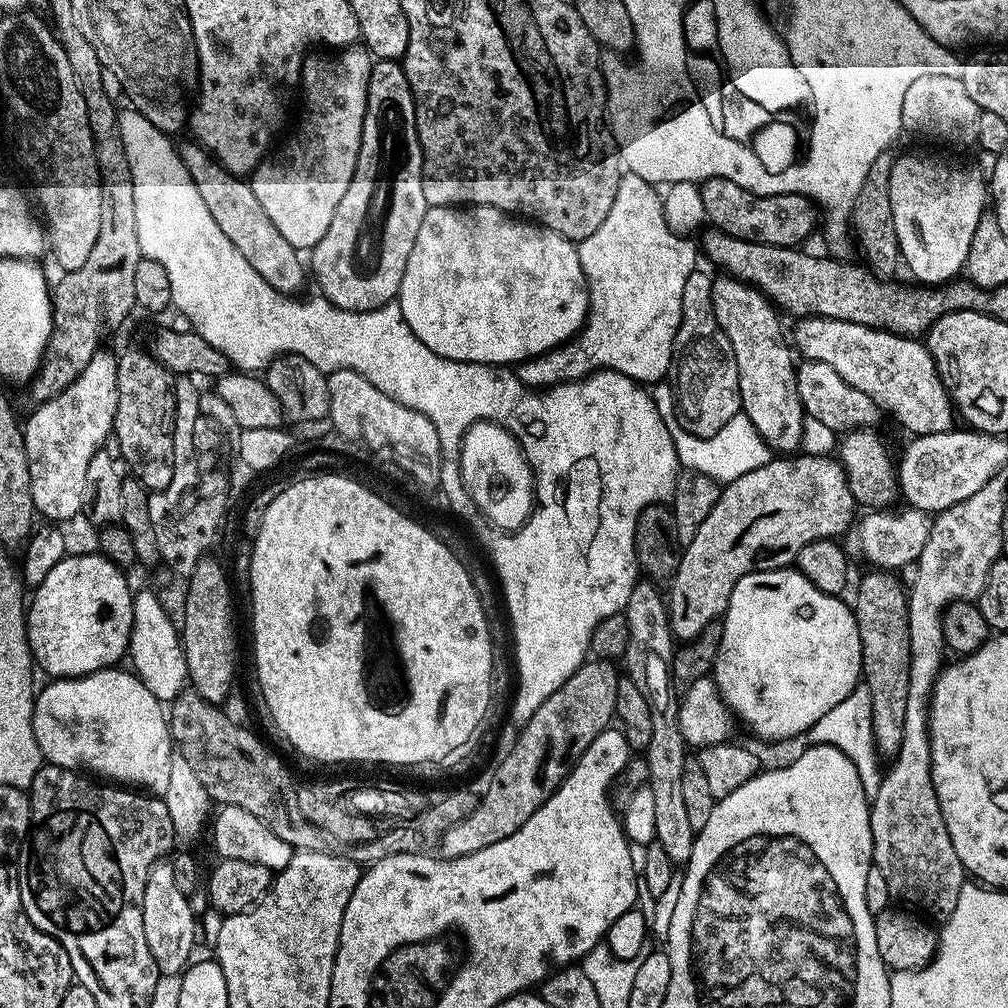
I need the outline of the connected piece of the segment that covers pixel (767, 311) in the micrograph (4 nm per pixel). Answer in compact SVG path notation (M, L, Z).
M727 274L717 275L712 281L712 305L720 329L724 331L726 338L730 338L730 346L734 350L734 362L738 362L738 390L743 415L750 418L754 430L758 430L758 434L768 443L773 453L795 453L801 447L804 438L806 413L796 385L798 364L795 359L792 361L794 352L790 347L786 328L784 332L783 326L780 325L781 313L768 297L763 296L751 284L743 284L741 280L736 280Z

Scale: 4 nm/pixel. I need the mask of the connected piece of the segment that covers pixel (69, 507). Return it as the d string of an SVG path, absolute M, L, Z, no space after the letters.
M101 350L90 358L82 374L62 394L37 403L36 408L22 424L26 462L30 466L30 494L37 513L48 522L61 522L80 512L86 504L88 483L86 470L90 470L90 458L105 447L105 441L114 432L114 418L118 410L118 366L117 357Z

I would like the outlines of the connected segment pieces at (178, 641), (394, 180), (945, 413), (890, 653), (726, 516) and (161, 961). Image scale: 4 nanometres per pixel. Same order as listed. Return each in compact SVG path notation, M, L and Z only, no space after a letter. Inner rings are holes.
M140 589L133 595L131 638L129 640L129 661L135 675L161 702L171 702L185 689L188 682L183 641L159 598L150 590Z
M377 59L368 79L366 118L354 178L346 194L342 194L342 202L338 202L330 230L310 250L310 272L316 275L324 299L351 312L365 312L393 303L399 297L402 274L406 274L406 262L410 262L410 250L414 250L414 238L418 238L422 218L430 207L426 194L422 194L423 177L424 155L416 129L416 103L403 63Z
M806 316L795 321L796 329L791 329L790 340L795 351L803 359L814 362L826 362L826 366L834 366L854 390L862 390L880 409L894 416L905 428L912 432L913 437L926 434L938 434L939 432L953 431L952 416L954 420L954 405L948 389L945 388L942 378L936 369L934 358L928 352L927 343L916 338L909 338L895 332L878 328L858 326L854 322L842 322L834 318L822 318L821 316Z
M868 570L856 588L854 611L858 622L858 634L862 638L863 687L870 694L872 729L876 751L881 757L894 758L902 750L902 729L906 723L906 698L910 695L910 622L908 621L908 594L900 585L899 575L891 571Z
M796 454L791 458L773 458L758 466L758 470L750 470L750 474L742 474L742 478L723 485L718 502L714 502L714 510L706 514L706 522L698 526L698 534L694 534L692 541L683 545L680 565L670 581L672 593L667 593L666 603L673 637L680 642L696 640L706 626L723 617L738 578L751 572L787 568L795 561L798 550L809 542L843 537L854 524L852 515L855 512L858 512L858 505L850 494L844 467L831 455Z
M157 862L152 865L146 878L146 890L142 894L142 930L146 930L146 946L150 946L150 955L154 957L161 976L179 977L193 959L192 947L196 944L196 916L192 913L192 903L189 897L182 894L182 890L178 890L171 863Z

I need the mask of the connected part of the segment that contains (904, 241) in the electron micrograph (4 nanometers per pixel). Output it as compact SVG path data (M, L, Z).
M897 155L890 173L890 203L900 254L910 265L913 281L939 286L964 272L974 230L990 200L990 184L980 168L943 164L928 156Z

